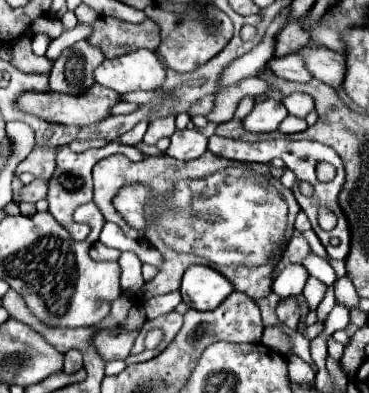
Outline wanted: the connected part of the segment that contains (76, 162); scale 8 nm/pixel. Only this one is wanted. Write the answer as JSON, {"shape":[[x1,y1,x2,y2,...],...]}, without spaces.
{"shape":[[108,143,108,145,100,147,100,149,86,149,86,151,82,151,82,153,74,153,74,151,70,151,68,145,64,145,64,147,60,149,58,157,56,157,56,171,54,171,52,179,50,179,48,197,46,197,46,199,48,199,48,205,50,205,48,211,54,215,54,219,56,219,58,223,62,223,62,227,66,227,66,229,70,231,70,235,72,235,72,239,75,241,83,241,86,239,91,229,87,224,78,225,78,222,72,219,72,215,74,215,76,207,80,207,80,205,92,201,92,167,94,167,100,159,104,159,104,157,108,157,108,155,114,155,114,153,122,153,122,155,126,155,126,157,132,159,132,161,146,159,146,153,140,151,138,147,120,145,120,143]]}

